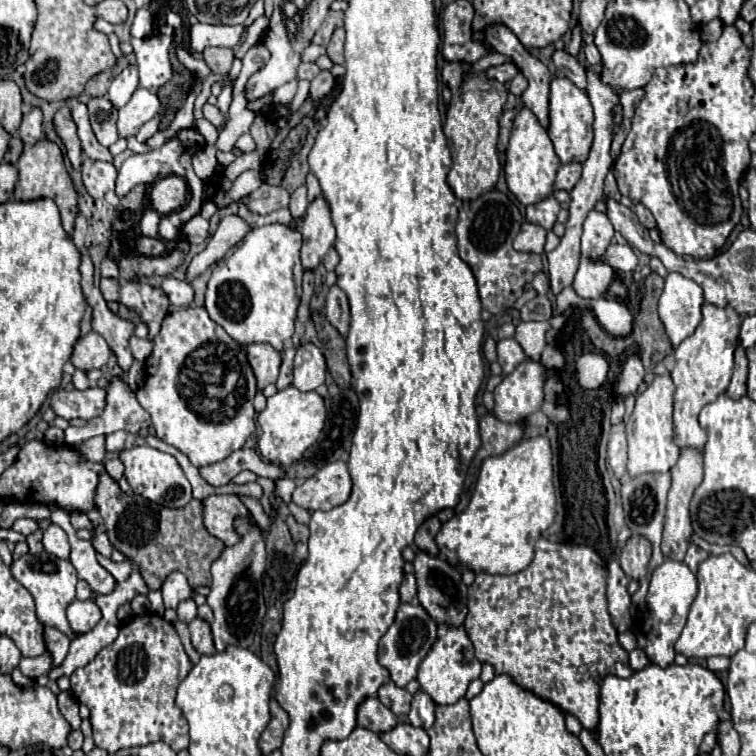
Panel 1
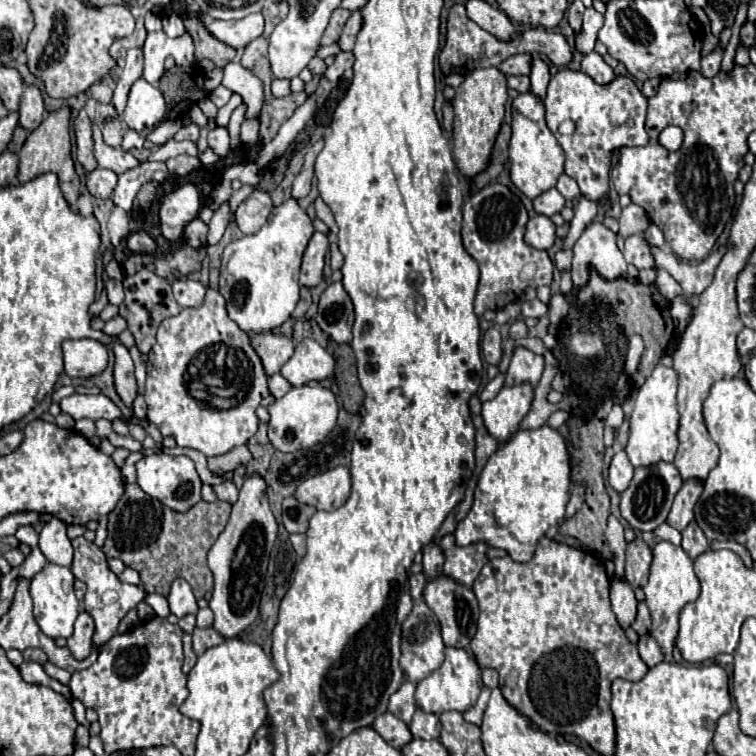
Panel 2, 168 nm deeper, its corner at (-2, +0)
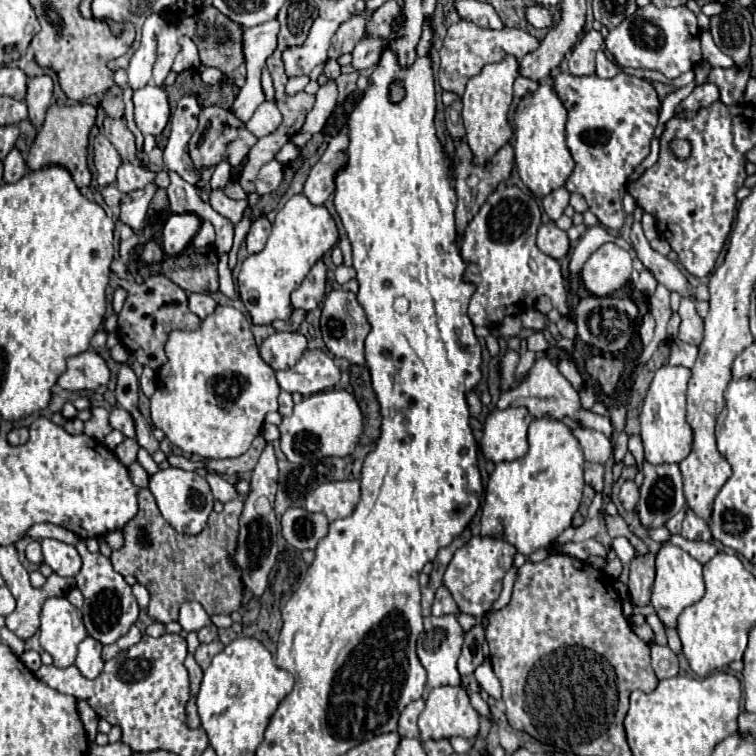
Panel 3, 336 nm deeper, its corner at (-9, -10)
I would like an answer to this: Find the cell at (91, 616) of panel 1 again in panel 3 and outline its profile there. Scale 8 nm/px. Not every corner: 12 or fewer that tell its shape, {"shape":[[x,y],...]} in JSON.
{"shape":[[88,636],[80,642],[76,666],[86,678],[102,672],[102,644]]}

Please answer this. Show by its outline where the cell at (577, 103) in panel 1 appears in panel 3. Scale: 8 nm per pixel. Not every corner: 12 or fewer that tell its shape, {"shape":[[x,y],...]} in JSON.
{"shape":[[622,72],[558,74],[564,186],[620,230],[660,100]]}

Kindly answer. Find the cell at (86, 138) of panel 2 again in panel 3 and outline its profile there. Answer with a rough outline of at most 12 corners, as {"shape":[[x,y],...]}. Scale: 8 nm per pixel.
{"shape":[[102,134],[94,136],[94,166],[100,188],[114,184],[122,162]]}

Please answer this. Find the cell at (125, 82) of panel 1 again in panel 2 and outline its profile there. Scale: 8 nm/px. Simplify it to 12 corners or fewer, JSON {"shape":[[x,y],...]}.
{"shape":[[131,48],[113,94],[117,114],[143,74],[143,50]]}

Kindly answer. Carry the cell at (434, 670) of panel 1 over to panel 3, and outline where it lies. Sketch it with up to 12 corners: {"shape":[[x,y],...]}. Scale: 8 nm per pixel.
{"shape":[[458,686],[432,688],[420,714],[420,740],[474,738],[480,716]]}

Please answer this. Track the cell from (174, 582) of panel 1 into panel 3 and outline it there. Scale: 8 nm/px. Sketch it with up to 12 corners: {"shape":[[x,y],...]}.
{"shape":[[198,602],[180,606],[178,624],[186,632],[198,632],[210,624],[210,616]]}

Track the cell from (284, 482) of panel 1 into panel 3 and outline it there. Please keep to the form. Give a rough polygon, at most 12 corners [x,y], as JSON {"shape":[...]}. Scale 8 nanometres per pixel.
{"shape":[[290,508],[282,534],[296,550],[316,548],[328,532],[324,514]]}

